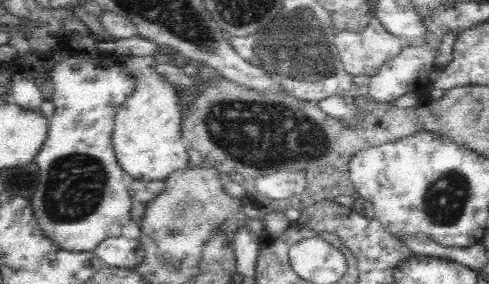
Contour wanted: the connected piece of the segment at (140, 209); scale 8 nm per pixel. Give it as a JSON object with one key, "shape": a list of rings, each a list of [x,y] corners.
{"shape":[[[127,177],[127,183],[129,185],[129,191],[131,192],[132,204],[130,221],[136,223],[139,227],[148,210],[148,204],[160,196],[166,188],[166,179],[146,181],[144,179],[138,179],[138,177]]]}

